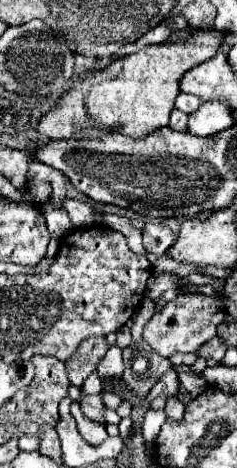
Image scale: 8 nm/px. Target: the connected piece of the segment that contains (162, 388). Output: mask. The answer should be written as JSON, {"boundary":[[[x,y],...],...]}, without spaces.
{"boundary":[[[171,369],[169,373],[165,373],[157,383],[155,383],[155,387],[151,389],[151,393],[149,393],[149,397],[147,397],[147,401],[151,403],[155,397],[159,397],[159,395],[163,395],[163,397],[177,397],[177,393],[179,393],[179,379],[177,379],[177,373]]]}

